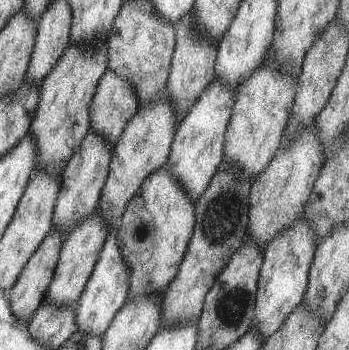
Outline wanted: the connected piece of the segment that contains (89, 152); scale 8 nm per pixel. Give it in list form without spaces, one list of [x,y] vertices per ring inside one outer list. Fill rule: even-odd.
[[[88,132],[84,135],[61,172],[61,181],[51,216],[51,224],[54,228],[67,235],[73,226],[95,210],[102,185],[108,174],[111,148],[94,133]]]

